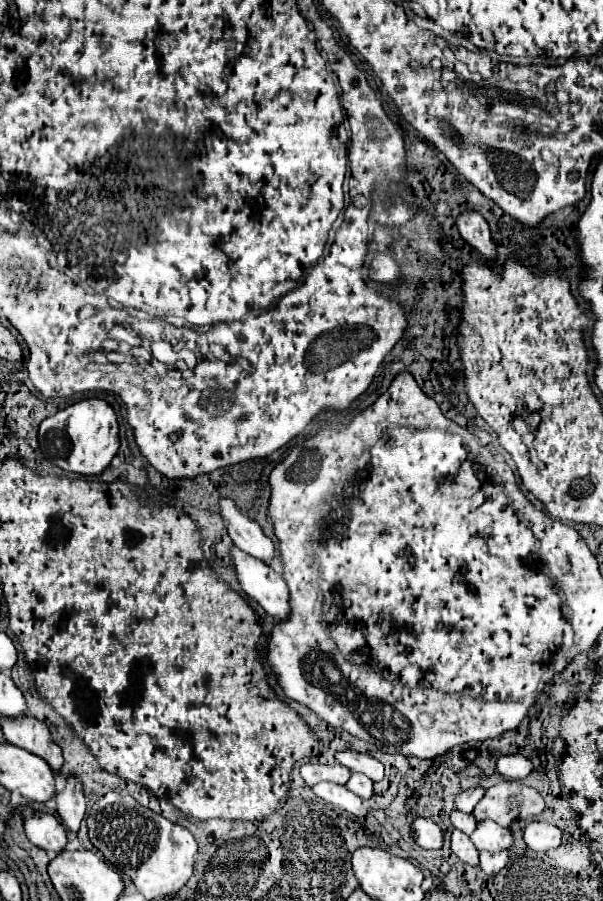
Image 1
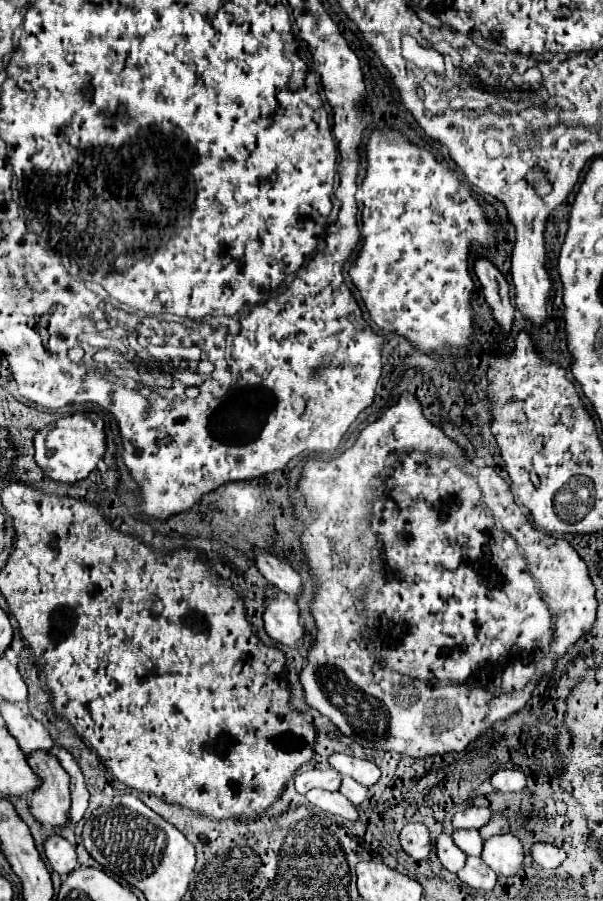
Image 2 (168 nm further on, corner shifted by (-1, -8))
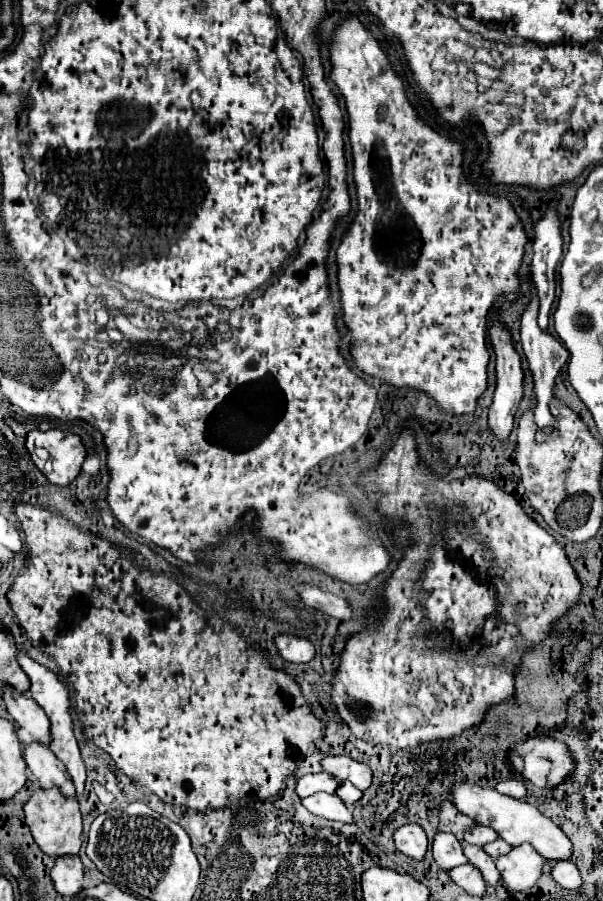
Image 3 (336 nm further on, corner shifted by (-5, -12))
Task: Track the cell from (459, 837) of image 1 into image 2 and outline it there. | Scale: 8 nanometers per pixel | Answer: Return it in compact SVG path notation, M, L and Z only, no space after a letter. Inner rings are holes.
M446 833L438 835L438 839L436 839L436 855L440 855L440 863L452 873L456 873L460 869L460 865L464 865L464 861L466 861L466 855L454 845L452 837Z

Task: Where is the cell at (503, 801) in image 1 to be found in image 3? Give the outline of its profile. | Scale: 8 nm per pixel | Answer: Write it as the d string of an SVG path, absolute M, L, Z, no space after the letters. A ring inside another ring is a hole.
M496 839L496 841L492 841L490 845L484 845L484 851L492 857L492 859L496 859L498 855L504 855L504 853L508 853L512 849L512 845L508 845L504 839Z

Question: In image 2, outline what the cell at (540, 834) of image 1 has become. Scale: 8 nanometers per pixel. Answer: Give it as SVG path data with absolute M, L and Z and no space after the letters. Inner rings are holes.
M536 843L532 847L532 857L534 857L534 863L538 863L540 867L544 867L544 869L556 869L566 859L566 853L560 847Z

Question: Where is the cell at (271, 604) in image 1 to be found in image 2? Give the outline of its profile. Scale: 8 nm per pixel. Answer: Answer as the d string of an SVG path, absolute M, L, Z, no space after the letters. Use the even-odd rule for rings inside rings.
M268 587L266 597L266 633L286 647L296 647L304 635L304 629L298 621L298 605L294 603L294 599L290 599L286 593L280 593L276 587Z

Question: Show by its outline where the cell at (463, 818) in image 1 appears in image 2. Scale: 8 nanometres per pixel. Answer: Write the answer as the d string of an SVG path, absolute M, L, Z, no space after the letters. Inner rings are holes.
M462 829L462 831L454 831L452 833L452 839L454 843L466 853L466 855L476 855L480 857L482 855L482 839L478 835L476 829Z

